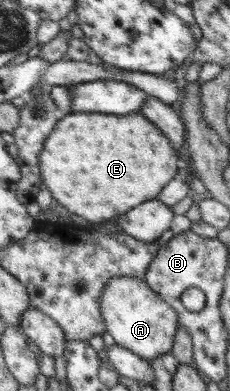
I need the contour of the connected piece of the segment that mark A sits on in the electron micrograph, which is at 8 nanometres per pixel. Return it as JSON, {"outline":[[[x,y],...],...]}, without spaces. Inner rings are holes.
{"outline":[[[117,277],[108,281],[100,297],[104,326],[115,343],[150,362],[157,356],[170,353],[174,335],[179,329],[177,312],[160,298],[145,280],[134,277]]]}

